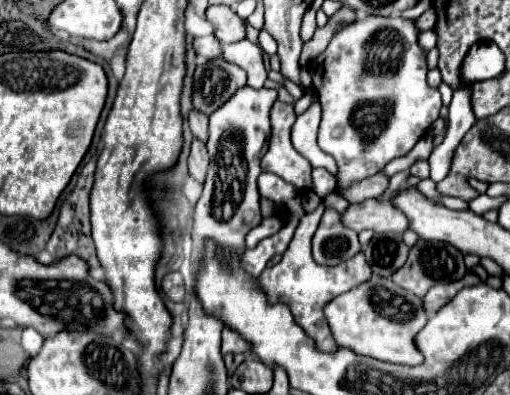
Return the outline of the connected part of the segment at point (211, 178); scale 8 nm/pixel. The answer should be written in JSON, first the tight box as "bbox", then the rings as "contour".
{"bbox":[191,86,277,276],"contour":[[[243,86],[209,116],[209,140],[207,150],[211,156],[209,172],[205,178],[203,194],[195,206],[195,224],[193,224],[193,256],[191,270],[193,276],[199,270],[203,238],[215,238],[219,244],[245,250],[243,240],[245,234],[261,222],[259,212],[259,192],[257,192],[257,176],[261,174],[259,162],[269,138],[269,110],[277,100],[277,90],[261,88],[255,90],[251,86]]]}

